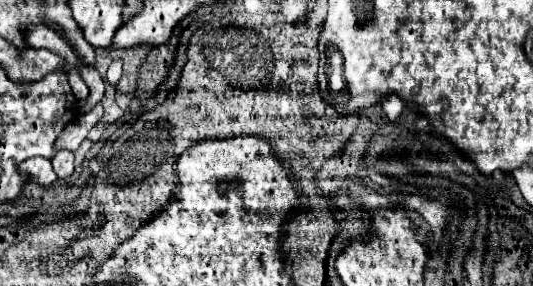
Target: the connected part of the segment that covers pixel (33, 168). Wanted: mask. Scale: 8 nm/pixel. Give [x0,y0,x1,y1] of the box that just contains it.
[19,159,57,187]

